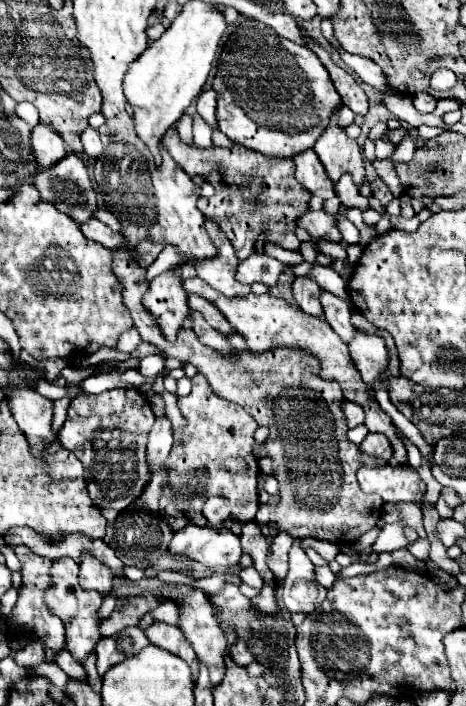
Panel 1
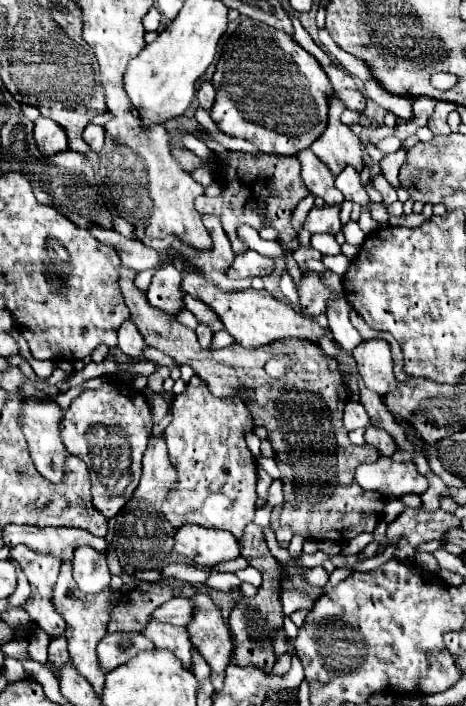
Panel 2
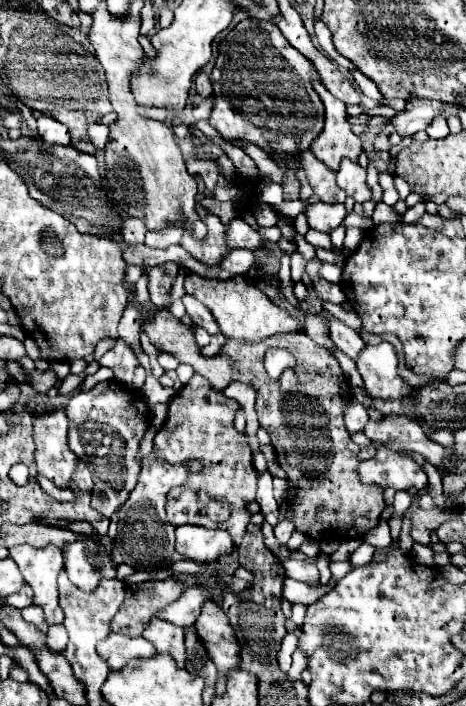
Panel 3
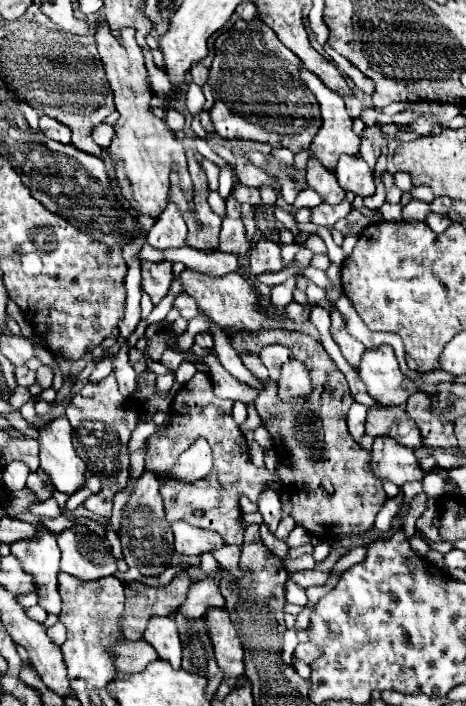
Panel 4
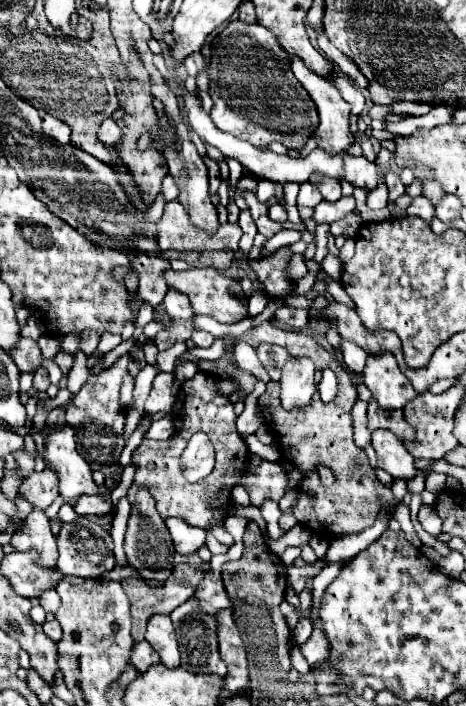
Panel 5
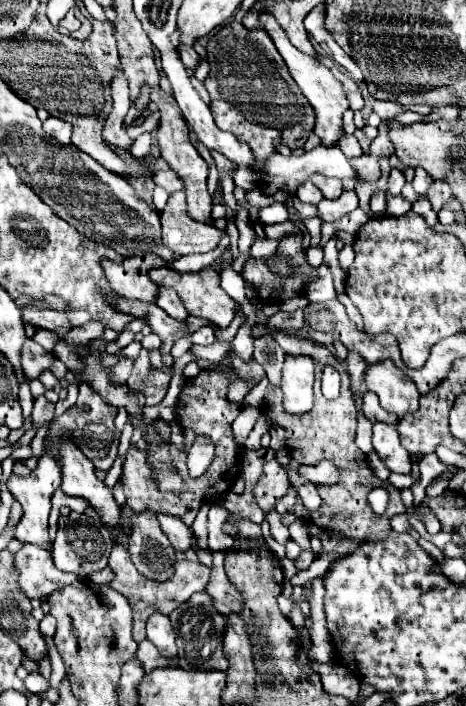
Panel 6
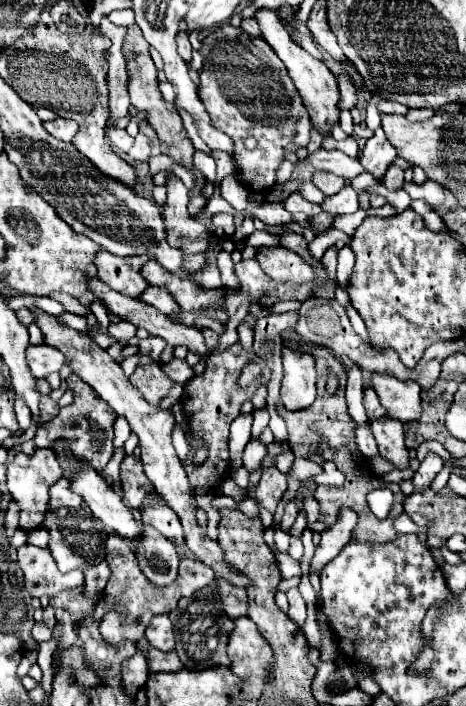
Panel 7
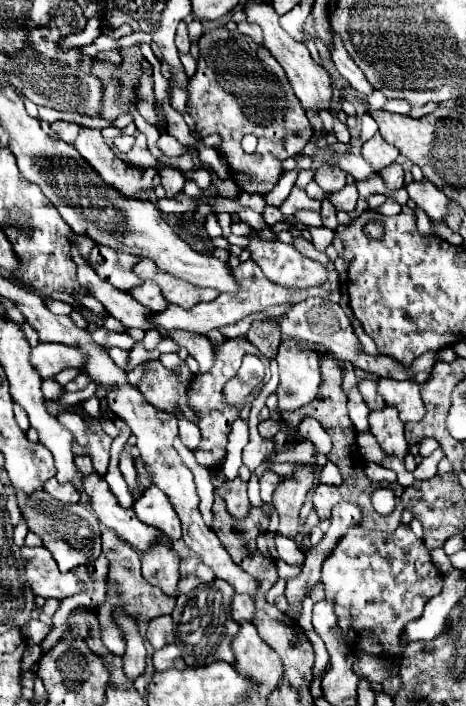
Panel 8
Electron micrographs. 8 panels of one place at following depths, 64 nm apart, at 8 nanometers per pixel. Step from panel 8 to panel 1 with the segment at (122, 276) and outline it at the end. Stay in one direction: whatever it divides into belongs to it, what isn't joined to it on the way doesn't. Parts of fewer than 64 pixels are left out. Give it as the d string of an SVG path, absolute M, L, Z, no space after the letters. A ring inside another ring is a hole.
M174 268L162 272L150 282L148 292L144 294L144 306L156 316L164 336L168 336L168 340L174 340L178 328L182 326L182 320L188 314L186 292Z

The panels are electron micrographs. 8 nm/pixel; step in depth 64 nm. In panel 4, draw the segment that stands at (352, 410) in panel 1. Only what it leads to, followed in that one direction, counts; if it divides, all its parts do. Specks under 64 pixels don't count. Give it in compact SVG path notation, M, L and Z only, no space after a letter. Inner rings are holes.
M354 402L350 412L348 412L348 428L350 428L350 434L356 442L360 442L364 438L364 422L366 422L366 412L368 408L364 404L358 404Z

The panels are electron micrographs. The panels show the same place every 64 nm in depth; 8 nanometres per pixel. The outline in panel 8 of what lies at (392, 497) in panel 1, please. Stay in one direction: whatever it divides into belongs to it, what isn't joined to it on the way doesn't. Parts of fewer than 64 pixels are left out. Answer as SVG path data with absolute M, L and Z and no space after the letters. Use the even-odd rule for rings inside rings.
M384 406L382 410L370 410L370 432L376 436L378 444L388 452L388 456L406 456L408 442L404 438L404 422L398 418L394 406Z

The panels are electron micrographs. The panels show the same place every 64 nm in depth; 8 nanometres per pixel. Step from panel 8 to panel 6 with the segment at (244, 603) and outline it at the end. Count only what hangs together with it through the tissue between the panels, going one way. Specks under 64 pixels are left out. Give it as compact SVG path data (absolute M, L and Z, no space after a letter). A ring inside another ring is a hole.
M224 554L216 556L216 564L212 568L212 576L206 586L206 592L212 596L212 604L216 604L220 612L224 612L224 616L242 610L242 604L244 604L242 594L224 572Z

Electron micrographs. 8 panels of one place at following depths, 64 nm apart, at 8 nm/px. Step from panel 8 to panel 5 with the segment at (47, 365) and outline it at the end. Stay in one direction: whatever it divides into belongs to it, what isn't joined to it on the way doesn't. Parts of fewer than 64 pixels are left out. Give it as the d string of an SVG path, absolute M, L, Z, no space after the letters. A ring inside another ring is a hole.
M22 338L20 344L16 344L16 352L14 352L14 362L20 368L20 372L26 374L34 374L38 368L42 368L42 350L38 348L38 344L30 338Z

